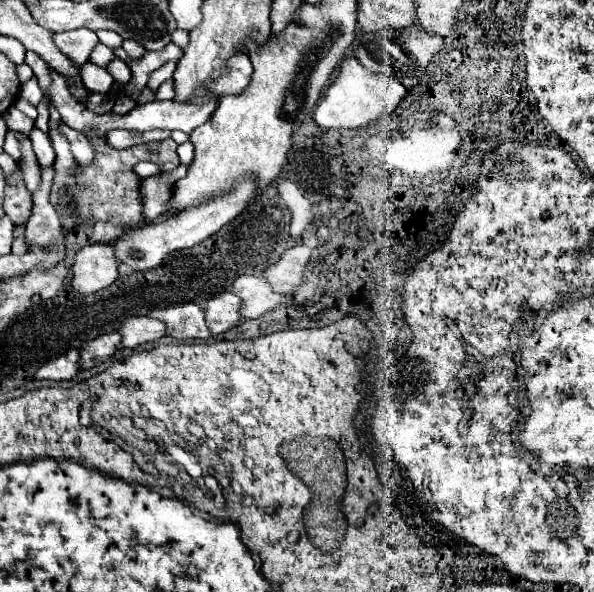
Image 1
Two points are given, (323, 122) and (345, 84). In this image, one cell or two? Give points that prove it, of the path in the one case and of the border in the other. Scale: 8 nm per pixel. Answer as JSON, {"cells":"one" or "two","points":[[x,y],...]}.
{"cells":"one","points":[[332,103]]}

